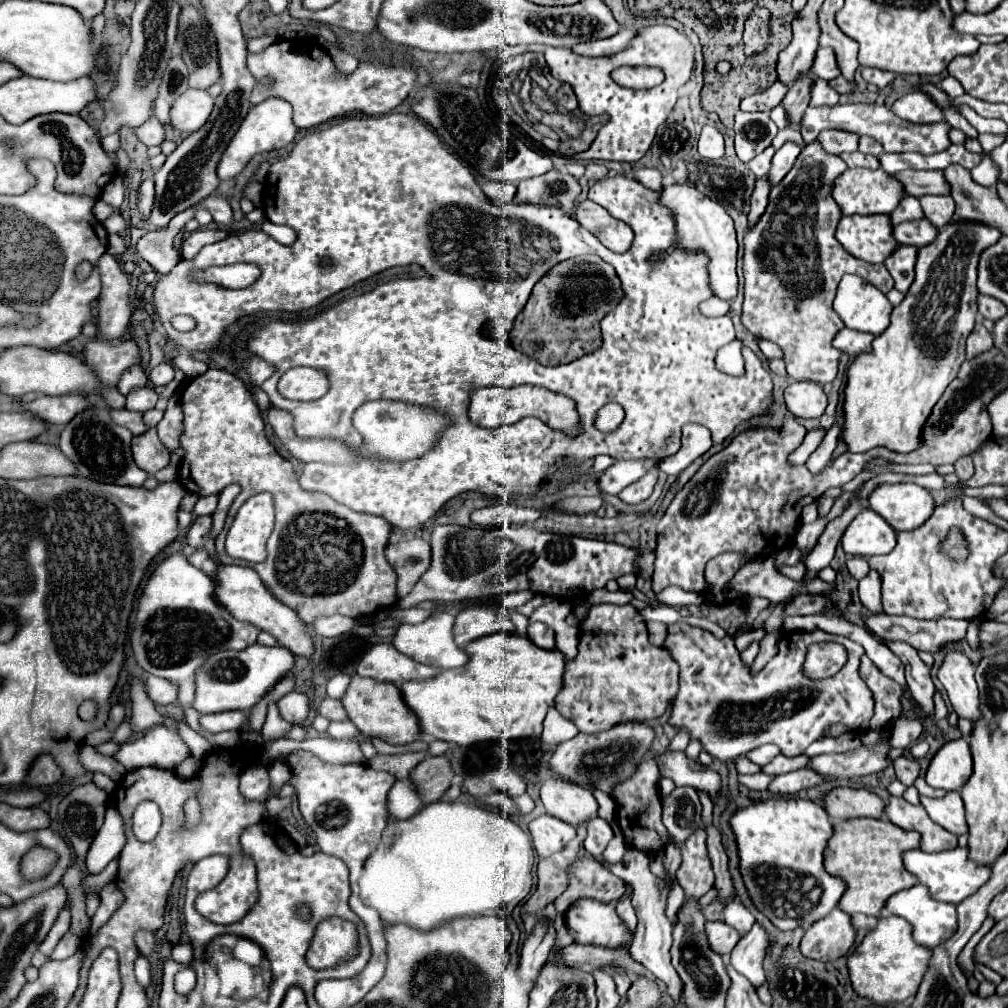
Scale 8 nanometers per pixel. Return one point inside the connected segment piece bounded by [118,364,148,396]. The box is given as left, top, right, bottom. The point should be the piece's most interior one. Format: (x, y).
(135, 376)

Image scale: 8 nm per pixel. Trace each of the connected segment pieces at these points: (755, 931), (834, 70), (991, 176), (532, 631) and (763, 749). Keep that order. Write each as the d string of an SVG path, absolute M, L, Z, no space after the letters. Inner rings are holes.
M756 922L752 926L752 930L746 936L742 936L738 946L732 950L730 964L740 974L744 974L756 988L766 980L764 970L762 970L762 962L764 962L768 946L770 946L768 932L766 932L766 928L762 928L762 924Z
M820 48L816 52L814 64L812 64L812 72L818 78L824 78L824 80L834 80L834 78L840 76L838 62L836 62L836 56L834 56L834 50L832 48Z
M988 156L982 160L982 164L978 164L970 174L972 174L972 178L974 178L974 182L976 184L982 184L982 186L992 186L992 184L996 184L996 174L998 170L994 168L994 164L992 164L992 160L988 160Z
M536 622L536 624L530 624L530 626L528 626L528 638L530 638L538 648L544 648L544 650L554 650L554 648L556 648L554 630L548 628L548 626L542 624L542 622Z
M766 744L766 746L760 746L760 748L756 748L756 750L752 750L752 752L748 752L746 756L754 762L754 764L758 764L758 766L766 766L774 756L778 756L780 754L780 748L778 746L774 746L774 744Z

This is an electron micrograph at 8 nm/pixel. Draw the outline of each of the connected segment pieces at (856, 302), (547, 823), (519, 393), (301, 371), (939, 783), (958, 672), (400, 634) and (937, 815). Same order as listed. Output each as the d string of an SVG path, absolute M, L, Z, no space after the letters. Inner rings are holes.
M846 274L838 286L834 310L846 328L878 336L884 328L888 328L892 304L878 288L866 284L866 280Z
M542 814L542 816L534 818L528 824L528 830L532 834L534 850L538 852L540 858L548 858L548 856L560 852L576 836L576 828L570 828L570 832L568 832L566 822L554 818L550 814Z
M518 386L518 388L474 388L470 392L470 420L482 428L498 428L502 424L518 422L526 416L536 416L542 422L546 422L550 428L566 432L566 436L580 436L582 424L576 410L574 400L570 396L562 396L558 392L550 392L546 388L538 386Z
M294 367L284 373L278 382L279 393L291 400L316 400L326 394L326 374L316 368Z
M958 738L946 742L932 758L926 770L926 782L932 788L958 790L966 784L972 772L972 756L968 740Z
M950 650L944 656L944 662L938 668L938 680L942 682L948 700L952 704L952 708L956 710L956 714L960 718L970 718L972 722L980 716L980 708L978 708L978 688L974 682L974 662L970 658L966 658L960 650Z
M436 610L422 624L402 624L402 626L398 626L398 632L392 638L392 644L394 644L396 650L400 650L402 654L410 656L416 662L432 664L432 666L438 666L438 668L460 668L468 662L468 656L466 656L464 650L460 650L454 644L452 626L454 626L454 616L448 614L448 612Z
M946 792L946 796L942 798L920 796L920 804L926 808L928 816L948 832L956 836L968 832L968 826L964 822L964 804L958 792Z

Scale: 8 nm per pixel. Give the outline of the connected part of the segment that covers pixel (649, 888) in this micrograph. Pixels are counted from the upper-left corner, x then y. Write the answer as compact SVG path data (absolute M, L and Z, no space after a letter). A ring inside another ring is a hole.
M628 848L626 856L618 864L608 864L602 856L594 858L608 870L612 870L616 876L628 882L632 890L632 906L638 916L638 926L636 926L636 938L630 946L630 954L638 964L642 964L654 978L658 978L662 984L666 984L666 992L672 996L674 1004L682 1004L682 980L674 966L670 964L670 946L672 946L672 922L666 916L666 898L672 886L672 880L662 880L650 872L650 856L646 852L638 852L636 848Z

